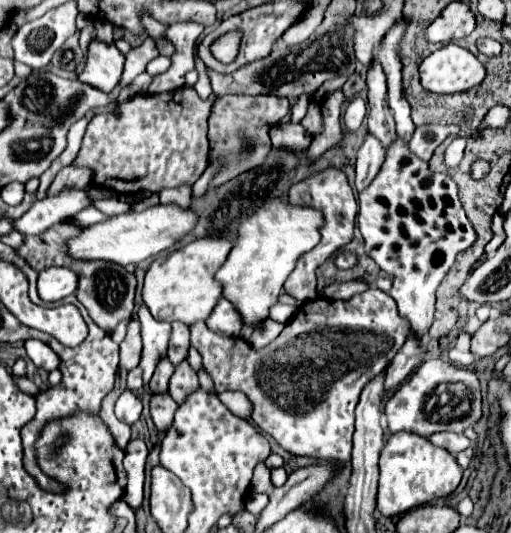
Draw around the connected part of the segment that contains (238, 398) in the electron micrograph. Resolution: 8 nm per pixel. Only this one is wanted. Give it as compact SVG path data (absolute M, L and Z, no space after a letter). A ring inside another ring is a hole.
M222 392L222 394L218 394L218 398L222 400L222 404L230 406L234 414L238 414L242 418L250 418L252 404L246 398L246 394L242 394L242 392Z

